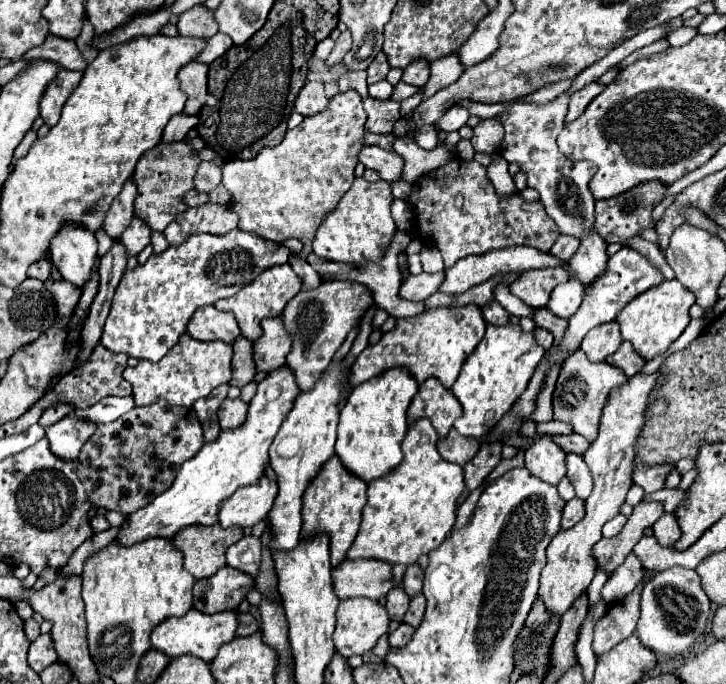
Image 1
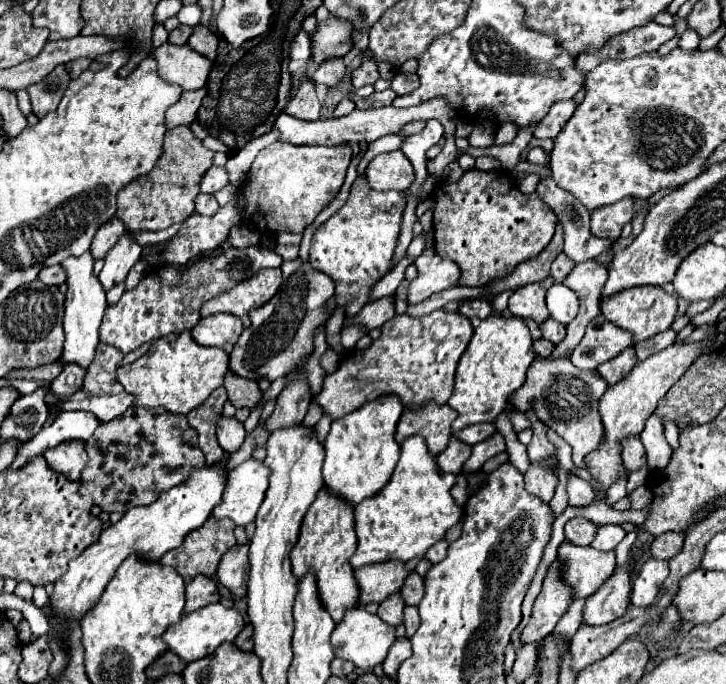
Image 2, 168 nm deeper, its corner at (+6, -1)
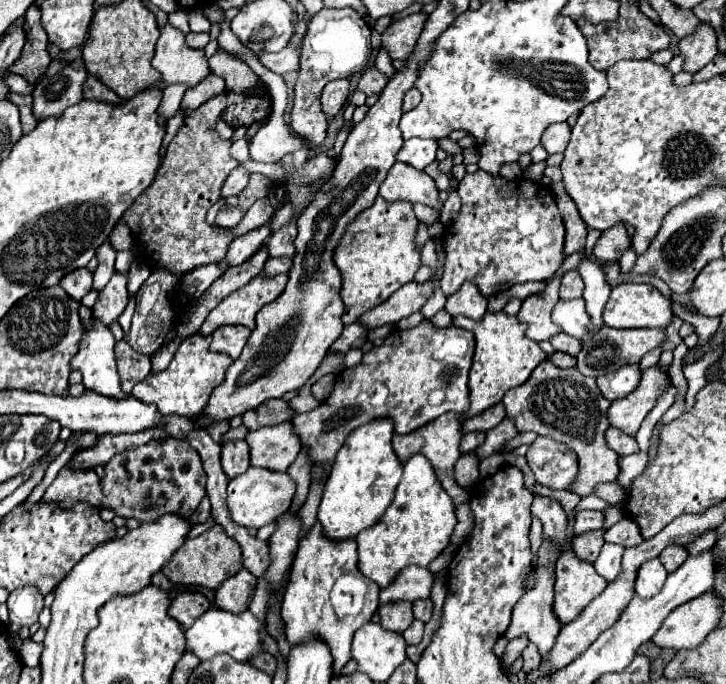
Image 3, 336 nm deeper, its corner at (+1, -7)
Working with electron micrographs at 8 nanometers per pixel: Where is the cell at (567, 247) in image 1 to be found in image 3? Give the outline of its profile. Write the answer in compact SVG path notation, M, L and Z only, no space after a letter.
M567 271L561 279L561 299L573 299L573 297L581 297L583 295L583 283L581 283L581 275L577 275L577 271Z

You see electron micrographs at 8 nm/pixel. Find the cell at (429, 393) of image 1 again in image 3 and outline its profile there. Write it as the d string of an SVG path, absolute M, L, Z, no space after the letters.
M445 413L445 415L437 417L435 421L431 421L431 423L423 425L423 427L419 427L419 429L413 431L413 433L407 433L407 435L395 433L395 435L393 435L393 449L395 449L397 457L399 457L403 463L405 463L413 453L423 453L423 455L431 461L431 465L433 465L433 469L435 469L435 473L437 473L437 479L441 481L441 485L445 487L445 491L449 493L449 497L453 499L453 503L459 507L459 505L463 505L463 503L469 501L469 491L463 489L463 487L459 487L457 481L455 481L455 477L453 477L453 463L455 463L455 461L459 459L459 455L461 455L461 453L459 453L459 441L461 441L461 421L457 419L455 413Z

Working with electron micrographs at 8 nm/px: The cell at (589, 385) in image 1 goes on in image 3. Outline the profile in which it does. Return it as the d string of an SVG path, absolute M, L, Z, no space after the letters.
M543 361L531 373L527 383L505 393L503 405L507 409L507 417L515 423L519 433L533 431L537 435L551 437L577 453L579 479L573 491L579 497L591 495L597 483L615 481L619 473L619 455L613 453L605 443L605 431L609 429L607 407L611 401L601 395L593 377L581 375L575 367L559 369L553 363Z

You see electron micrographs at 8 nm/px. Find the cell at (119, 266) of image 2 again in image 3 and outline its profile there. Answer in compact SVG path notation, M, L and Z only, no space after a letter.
M115 271L113 277L111 277L111 281L109 281L109 283L101 289L101 293L99 293L99 299L97 299L97 303L95 303L93 313L95 313L105 325L109 325L111 321L115 321L115 319L123 313L123 309L125 309L125 305L127 305L127 301L129 301L127 275L129 275L129 273Z

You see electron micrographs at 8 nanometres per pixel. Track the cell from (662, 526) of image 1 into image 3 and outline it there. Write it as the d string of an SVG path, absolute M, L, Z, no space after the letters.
M669 545L661 555L661 563L665 565L665 569L669 573L673 573L677 567L681 567L685 563L685 559L689 557L689 551L683 547L683 545Z

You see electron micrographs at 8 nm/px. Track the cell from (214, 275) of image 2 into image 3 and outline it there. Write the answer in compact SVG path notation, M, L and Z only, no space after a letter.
M269 257L265 267L263 267L263 275L267 277L275 277L279 273L287 273L291 269L291 259L285 257Z

